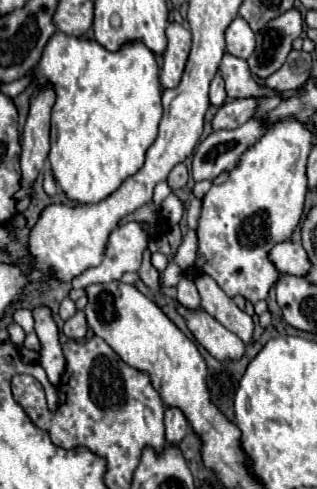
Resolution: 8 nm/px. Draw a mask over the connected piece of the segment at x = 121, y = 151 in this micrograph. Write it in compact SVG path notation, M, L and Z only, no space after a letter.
M54 33L48 41L38 69L38 83L50 81L56 87L56 105L52 109L52 133L50 133L50 155L52 173L60 189L70 201L76 203L100 203L110 197L128 177L140 171L144 155L158 135L158 121L162 117L160 103L160 79L158 63L154 53L142 43L124 45L118 53L104 49L96 41L82 37L68 37Z

